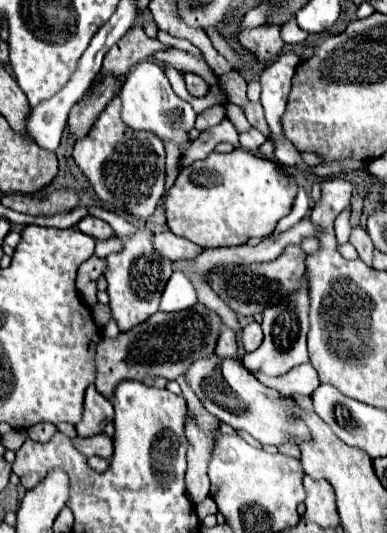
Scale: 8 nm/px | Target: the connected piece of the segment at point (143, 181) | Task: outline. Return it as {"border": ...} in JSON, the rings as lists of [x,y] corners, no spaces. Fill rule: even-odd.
{"border":[[[114,97],[110,101],[110,107],[106,107],[106,111],[102,111],[102,115],[98,117],[98,123],[94,123],[94,131],[90,131],[90,135],[82,139],[82,143],[74,145],[74,161],[88,177],[96,195],[104,203],[138,219],[148,219],[164,195],[164,157],[166,157],[164,145],[158,139],[158,135],[150,131],[136,131],[130,129],[126,123],[122,123],[120,109],[122,109],[122,101],[120,97]]]}

